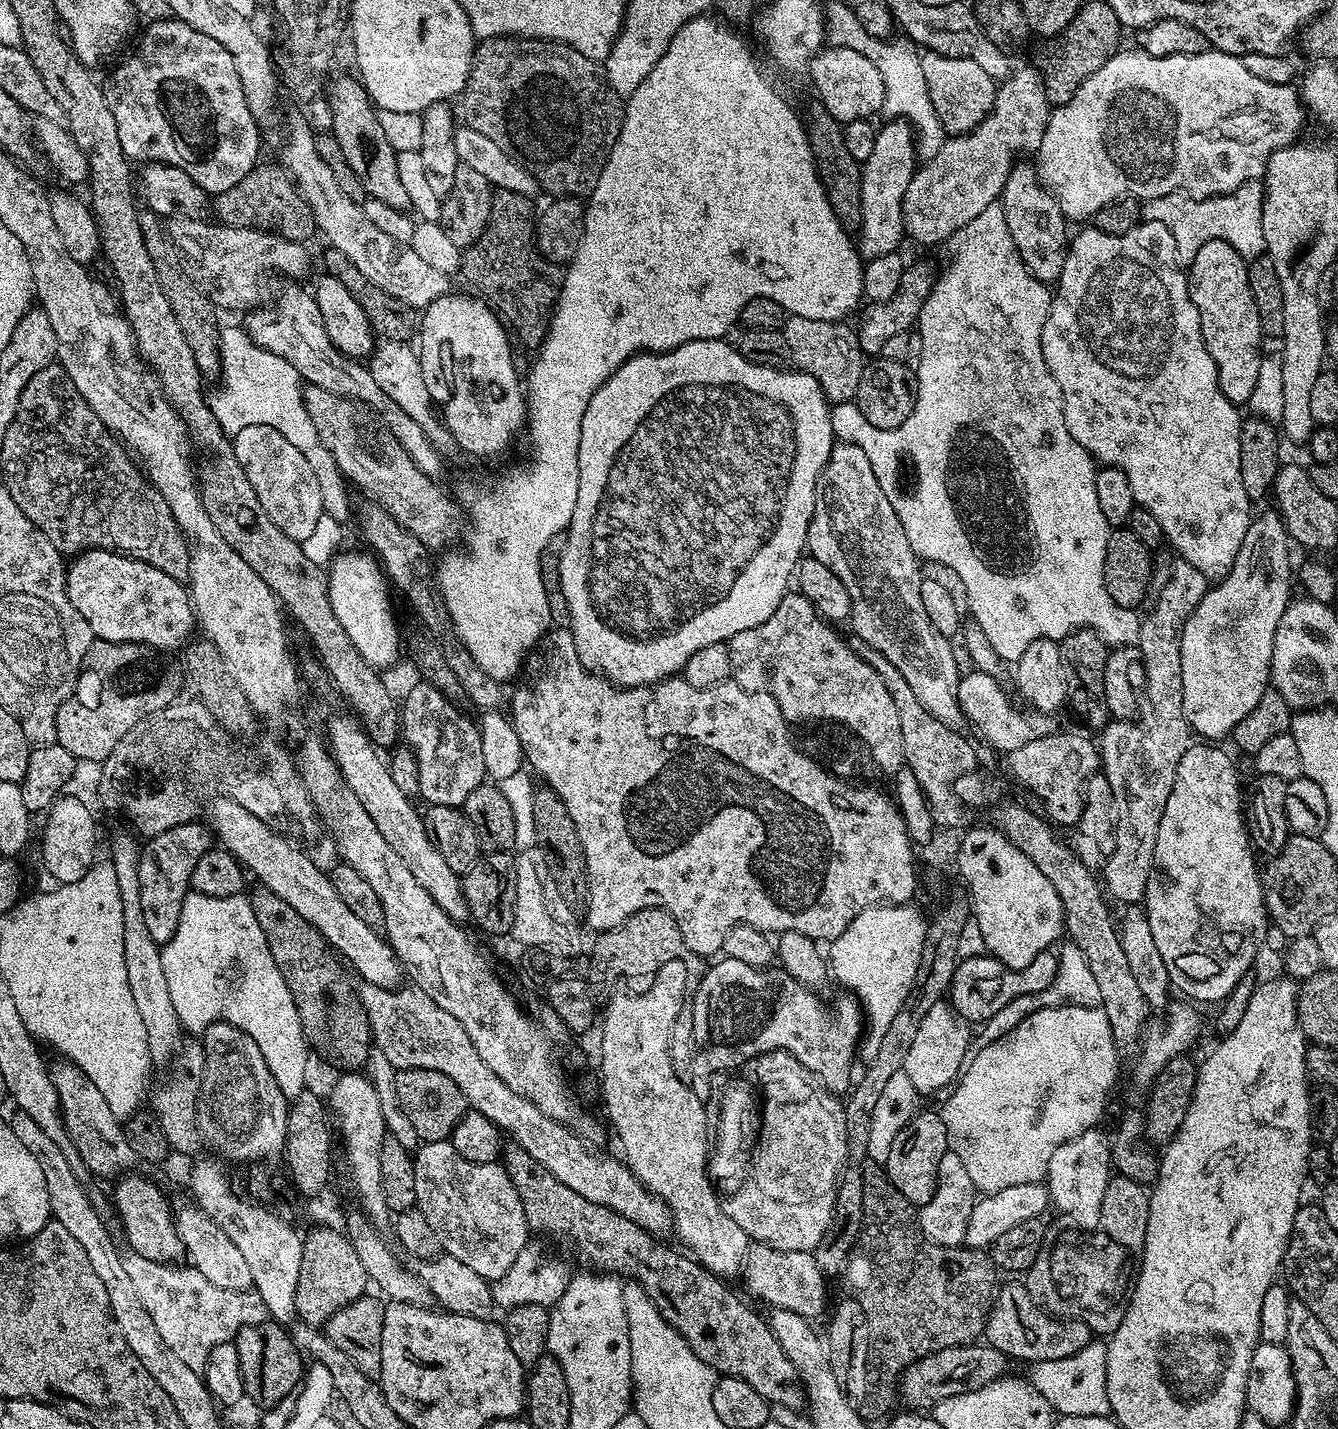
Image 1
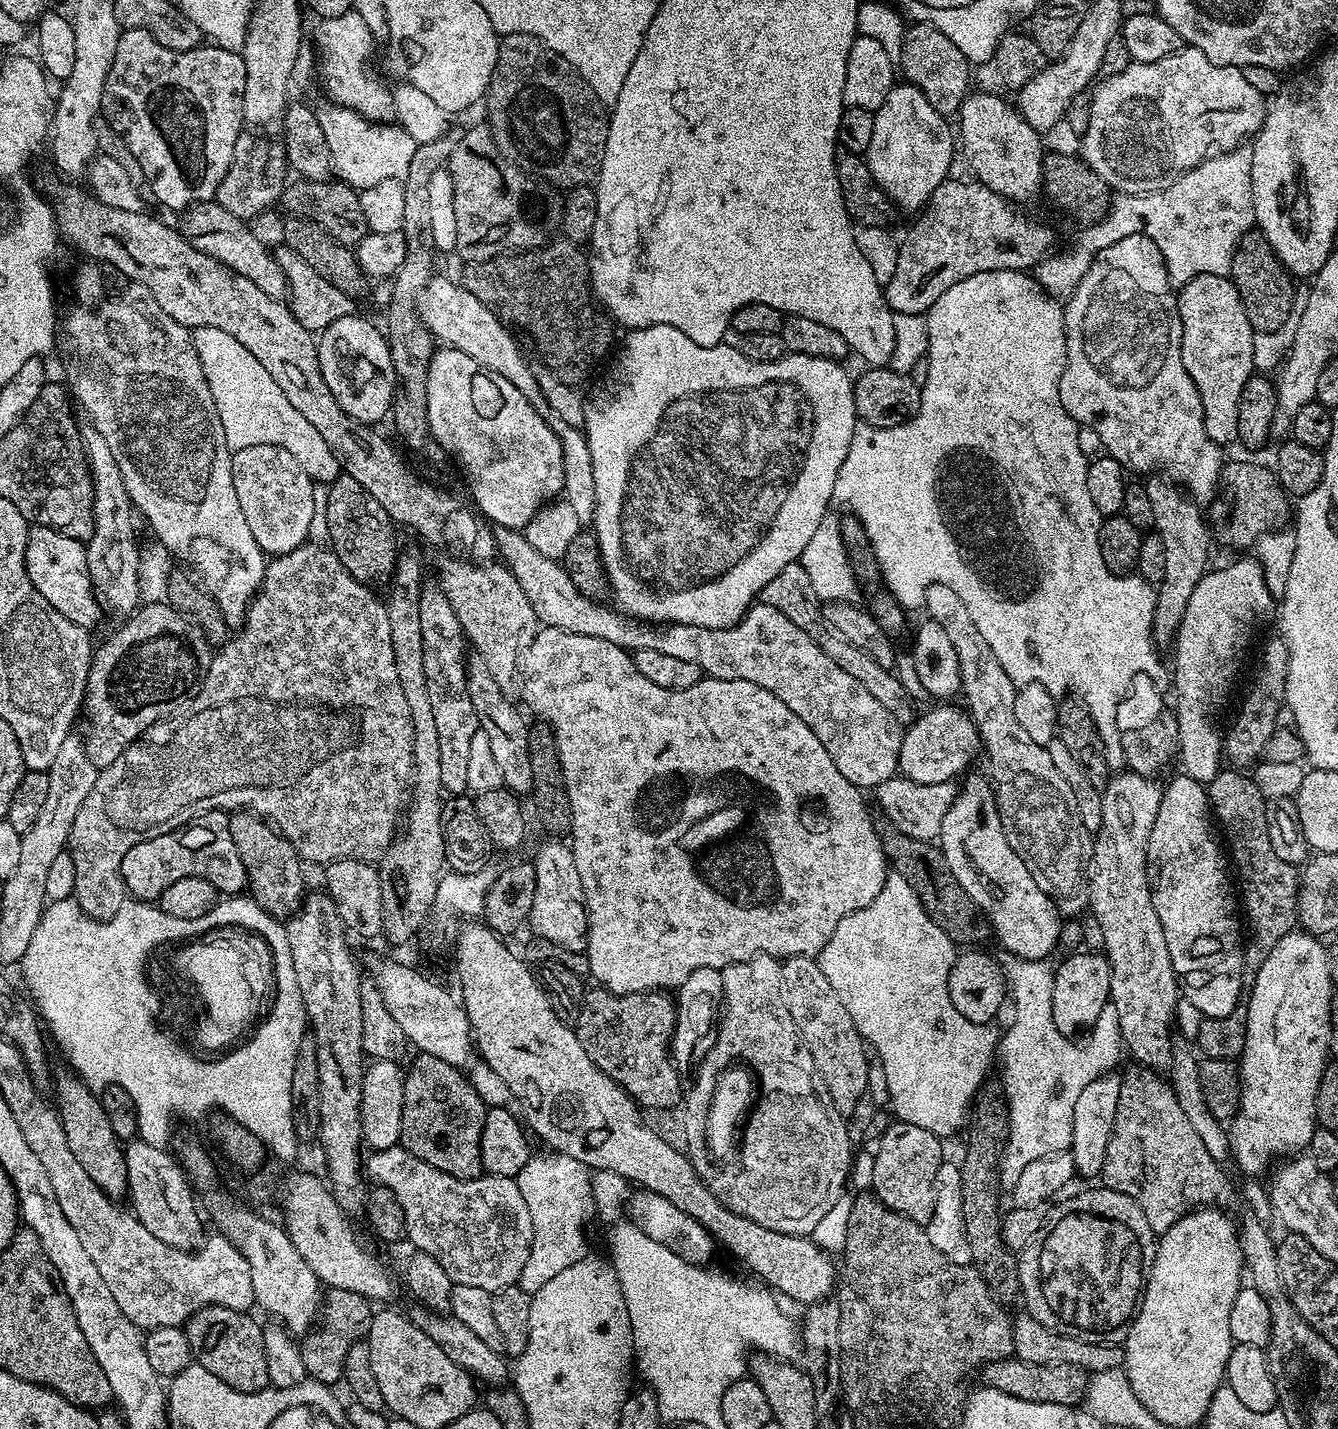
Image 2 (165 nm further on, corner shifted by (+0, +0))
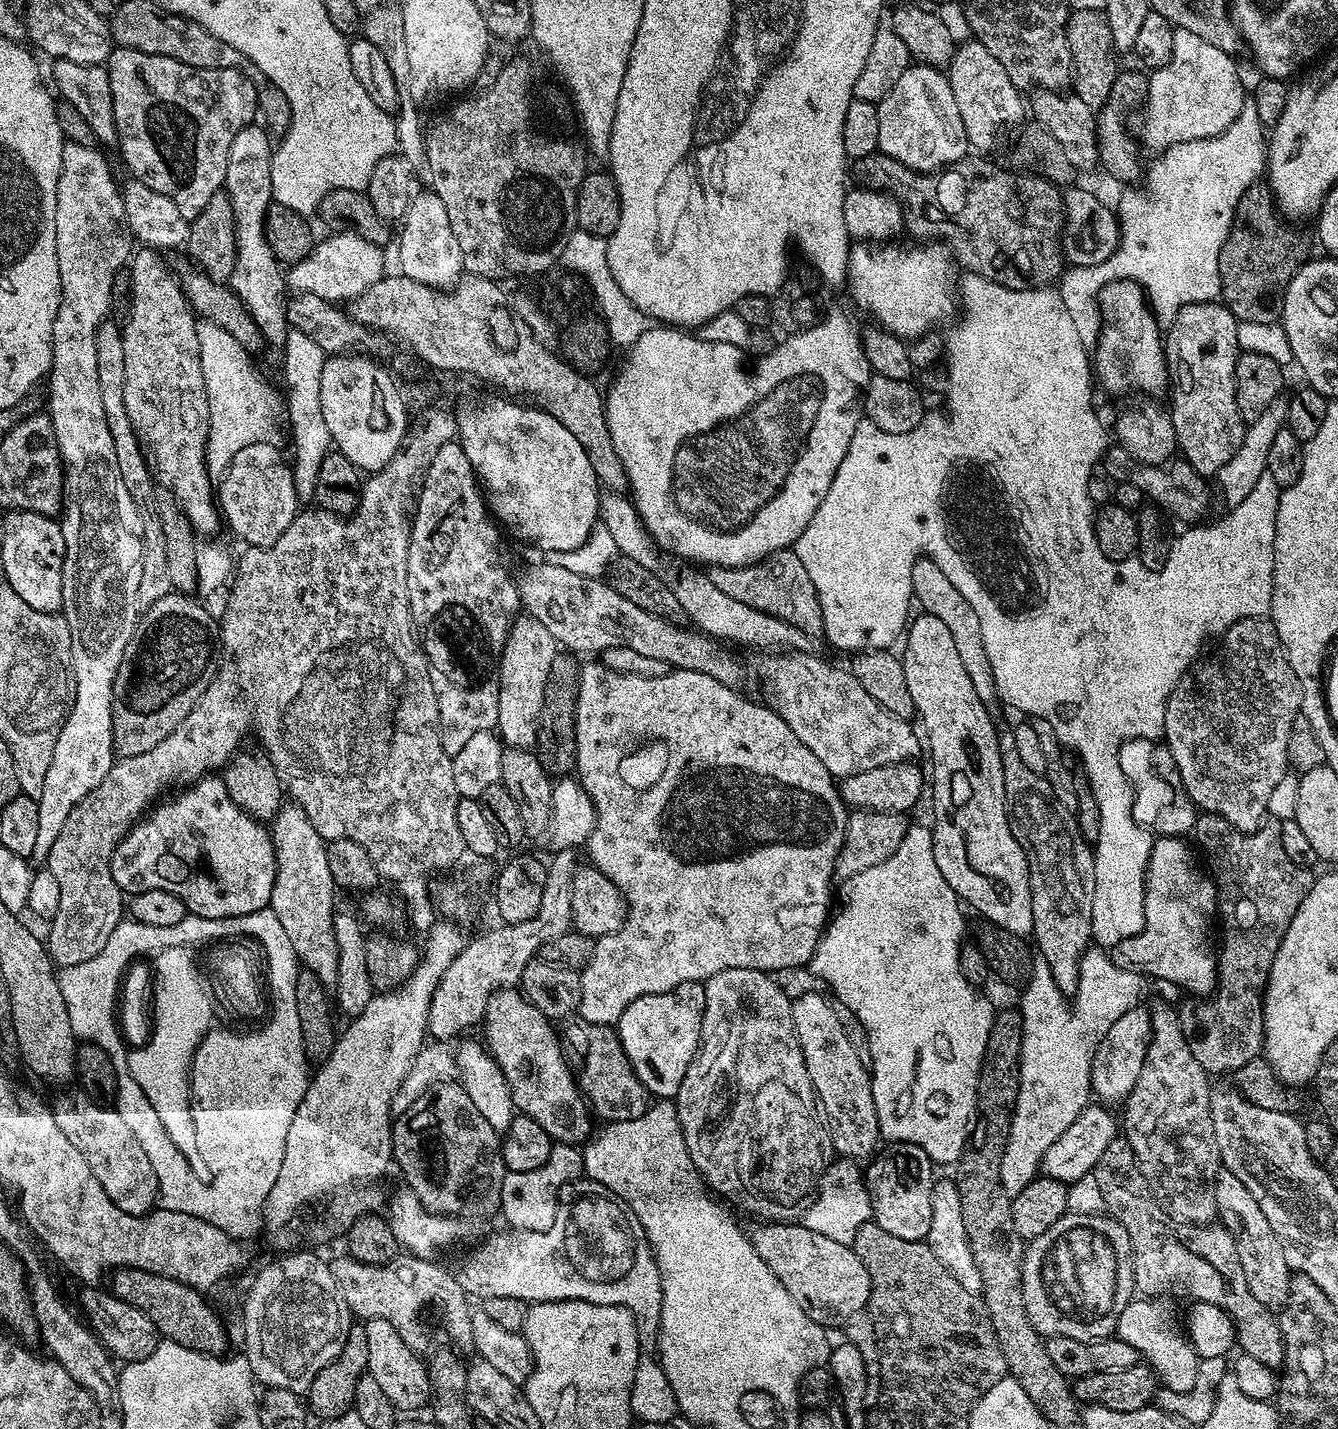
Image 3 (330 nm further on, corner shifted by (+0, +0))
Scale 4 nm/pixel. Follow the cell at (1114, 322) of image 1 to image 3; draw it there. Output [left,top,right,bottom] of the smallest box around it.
[1090,280,1169,392]

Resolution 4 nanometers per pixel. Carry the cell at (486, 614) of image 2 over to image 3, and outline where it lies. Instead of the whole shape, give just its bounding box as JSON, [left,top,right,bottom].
[495,614,558,749]

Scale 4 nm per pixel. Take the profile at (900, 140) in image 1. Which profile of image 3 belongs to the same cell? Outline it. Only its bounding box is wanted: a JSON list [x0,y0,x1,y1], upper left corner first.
[876,63,969,174]

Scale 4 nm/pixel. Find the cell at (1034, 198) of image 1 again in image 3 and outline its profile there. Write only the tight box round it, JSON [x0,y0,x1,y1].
[946,38,1026,152]

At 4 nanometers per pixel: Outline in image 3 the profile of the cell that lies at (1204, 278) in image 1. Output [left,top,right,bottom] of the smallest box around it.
[1164,300,1246,478]

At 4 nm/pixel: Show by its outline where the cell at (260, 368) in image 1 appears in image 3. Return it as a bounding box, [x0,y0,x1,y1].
[196,319,282,468]

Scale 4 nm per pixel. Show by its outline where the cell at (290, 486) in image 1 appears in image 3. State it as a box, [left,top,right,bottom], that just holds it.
[216,441,300,548]

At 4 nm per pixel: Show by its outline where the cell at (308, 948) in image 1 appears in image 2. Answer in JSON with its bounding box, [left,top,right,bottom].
[228,810,306,918]

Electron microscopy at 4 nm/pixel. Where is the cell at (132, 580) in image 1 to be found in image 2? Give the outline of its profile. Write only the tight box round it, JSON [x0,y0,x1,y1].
[26,524,102,630]

